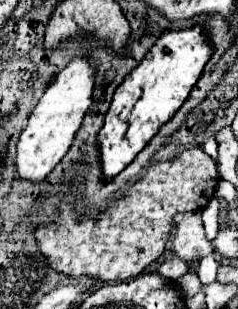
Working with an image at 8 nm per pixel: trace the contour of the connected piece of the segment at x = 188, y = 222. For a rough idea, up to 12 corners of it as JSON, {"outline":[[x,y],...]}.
{"outline":[[200,210],[176,214],[172,254],[188,266],[214,252]]}

